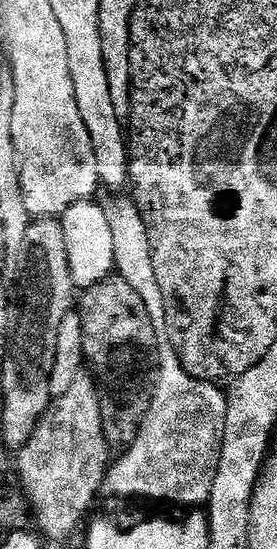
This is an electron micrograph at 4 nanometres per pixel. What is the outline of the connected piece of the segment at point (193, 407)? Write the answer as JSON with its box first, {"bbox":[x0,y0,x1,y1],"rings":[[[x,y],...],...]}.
{"bbox":[104,196,227,507],"rings":[[[129,196],[105,206],[106,214],[112,227],[112,247],[114,248],[114,267],[117,276],[132,283],[132,291],[144,299],[144,307],[157,329],[156,374],[154,377],[153,399],[149,411],[141,422],[141,429],[133,444],[125,450],[125,457],[118,458],[107,468],[104,482],[105,492],[118,497],[146,497],[158,501],[166,500],[180,505],[200,507],[209,502],[216,471],[219,469],[220,453],[224,437],[224,421],[227,419],[227,394],[213,382],[196,380],[188,375],[186,368],[180,363],[170,336],[166,331],[166,312],[164,311],[164,295],[160,295],[160,283],[156,283],[156,267],[152,267],[150,240],[144,219],[137,205]]]}

